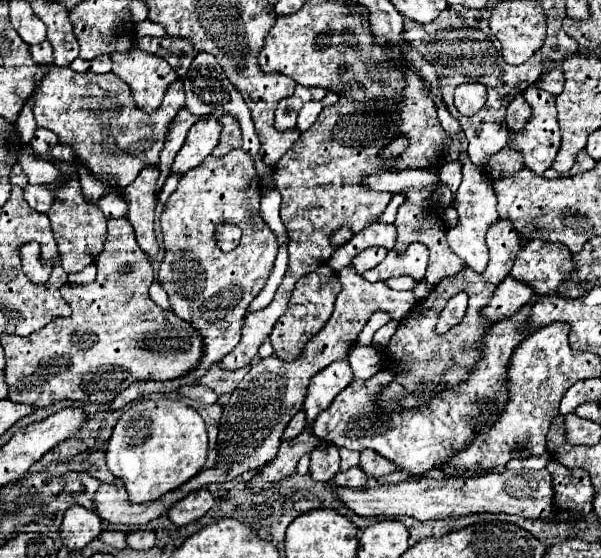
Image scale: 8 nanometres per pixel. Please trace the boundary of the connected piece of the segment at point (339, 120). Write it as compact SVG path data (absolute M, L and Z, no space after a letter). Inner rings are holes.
M396 60L392 62L404 76L406 86L402 92L396 92L394 98L358 102L350 100L344 90L340 94L340 100L332 106L326 106L314 126L302 132L300 140L296 140L292 148L278 160L274 168L274 186L282 194L280 216L290 234L288 270L274 300L266 308L250 312L248 318L244 318L242 340L228 356L222 358L224 368L242 368L258 356L260 344L270 336L276 320L286 312L292 286L298 282L300 276L318 270L320 264L326 264L336 252L336 246L330 242L336 230L346 226L348 230L358 234L382 216L392 200L392 194L370 190L362 184L364 176L386 170L424 170L432 168L434 164L446 162L452 136L440 126L436 104L424 90L426 82L418 78L410 68L398 66ZM398 136L404 136L408 140L408 148L392 160L380 158L380 150Z

